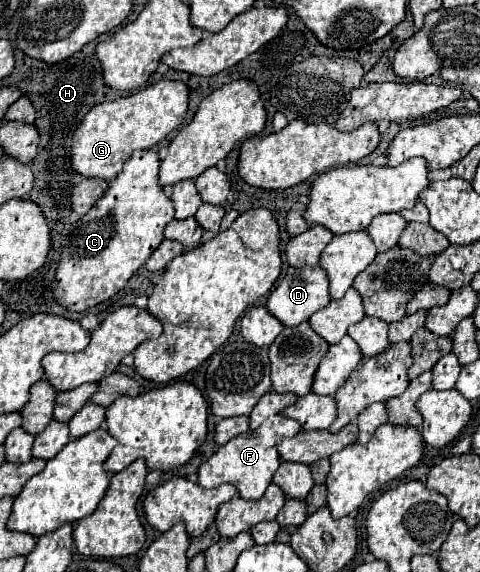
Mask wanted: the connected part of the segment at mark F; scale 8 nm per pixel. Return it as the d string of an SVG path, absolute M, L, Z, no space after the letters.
M284 415L268 417L258 429L230 439L210 459L206 459L198 469L198 485L204 489L214 489L222 483L232 483L242 499L260 499L266 487L272 483L272 475L280 467L276 443L282 437L294 437L296 433L300 433L300 427L298 423L294 423L294 419L288 419Z

